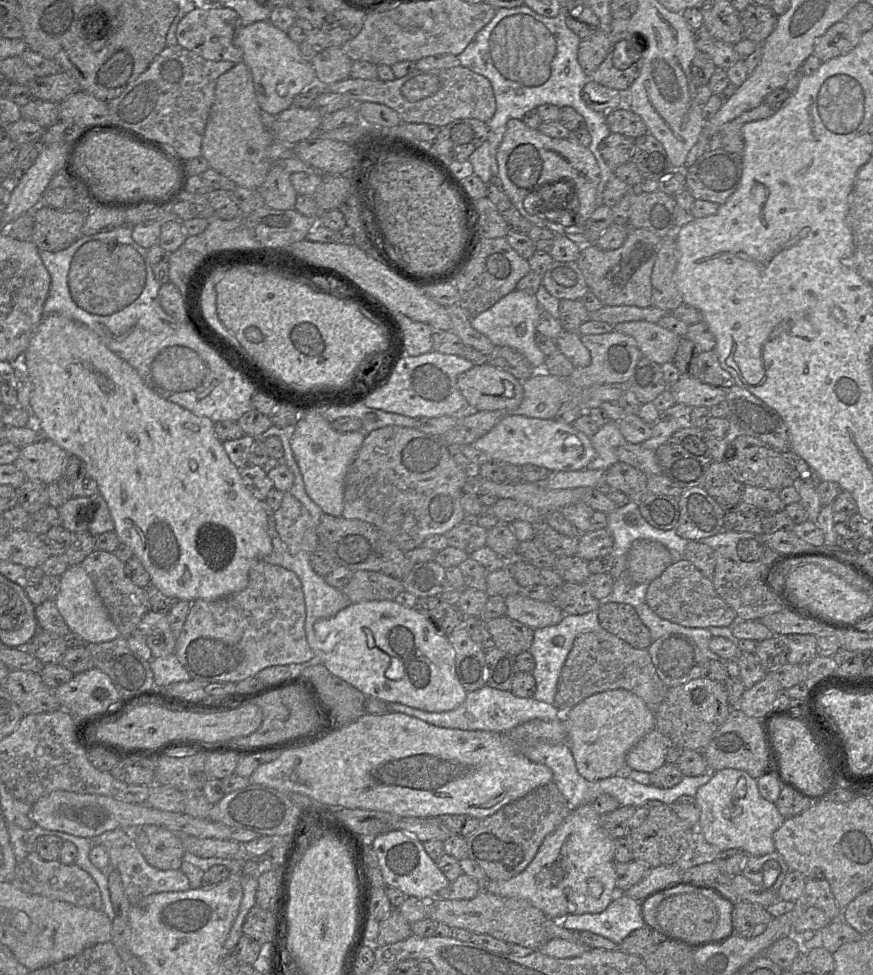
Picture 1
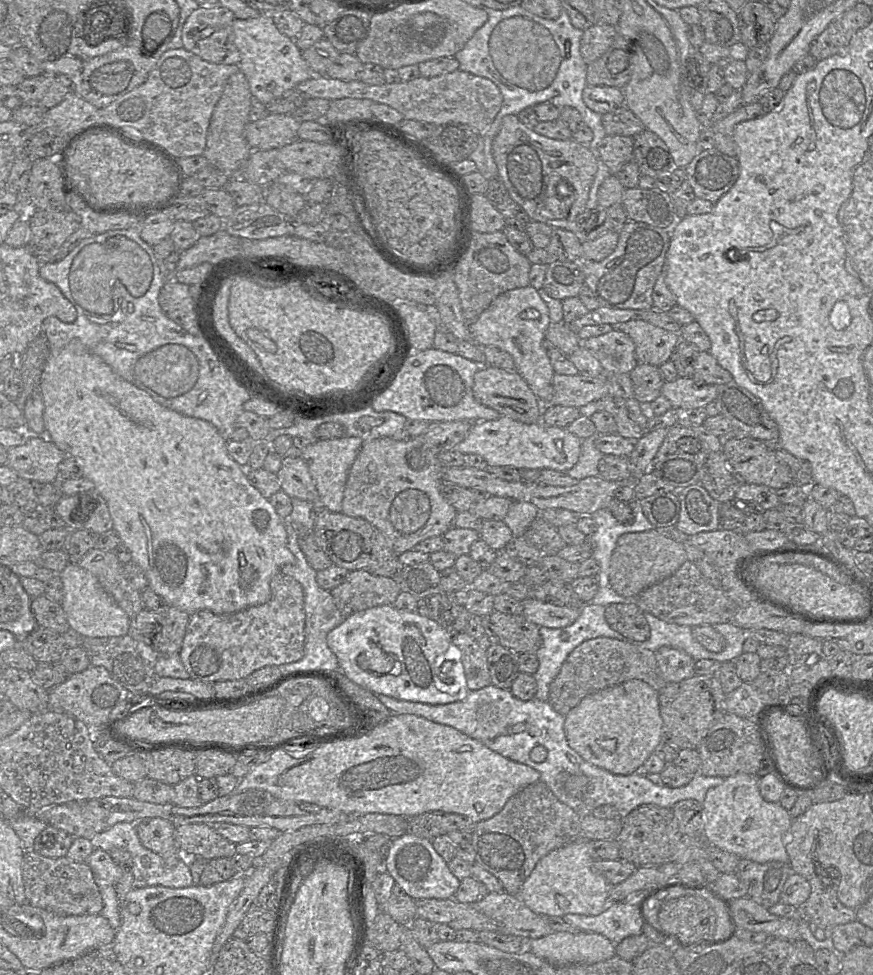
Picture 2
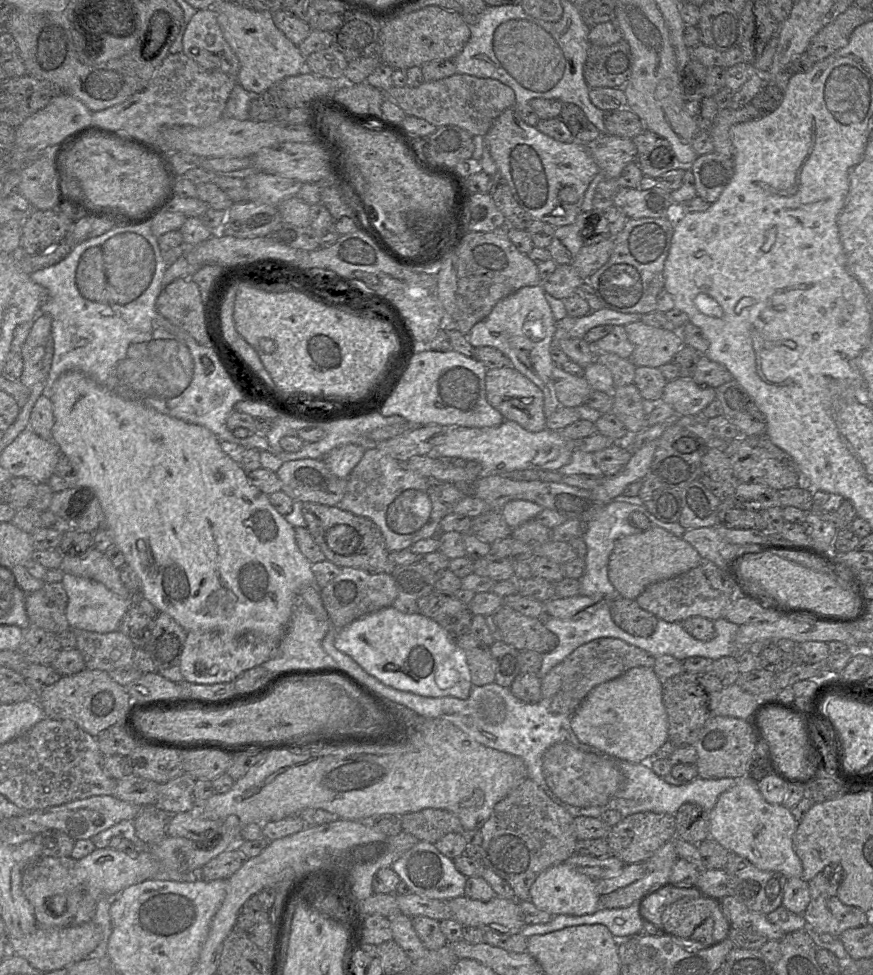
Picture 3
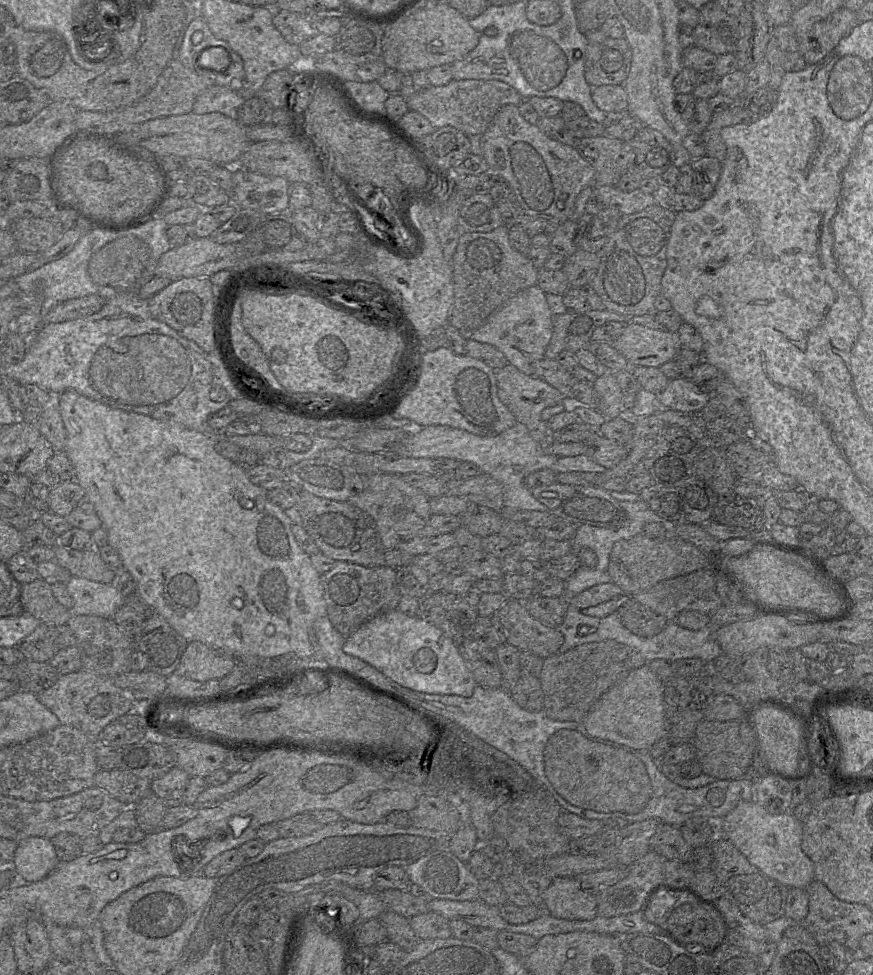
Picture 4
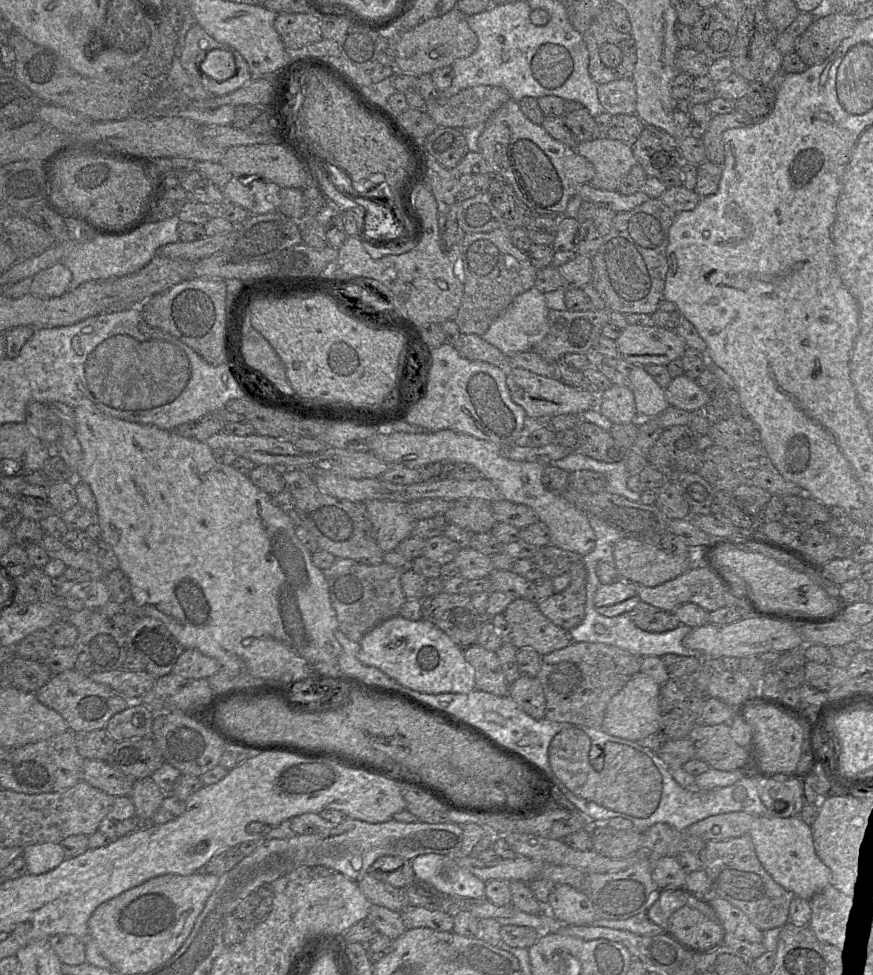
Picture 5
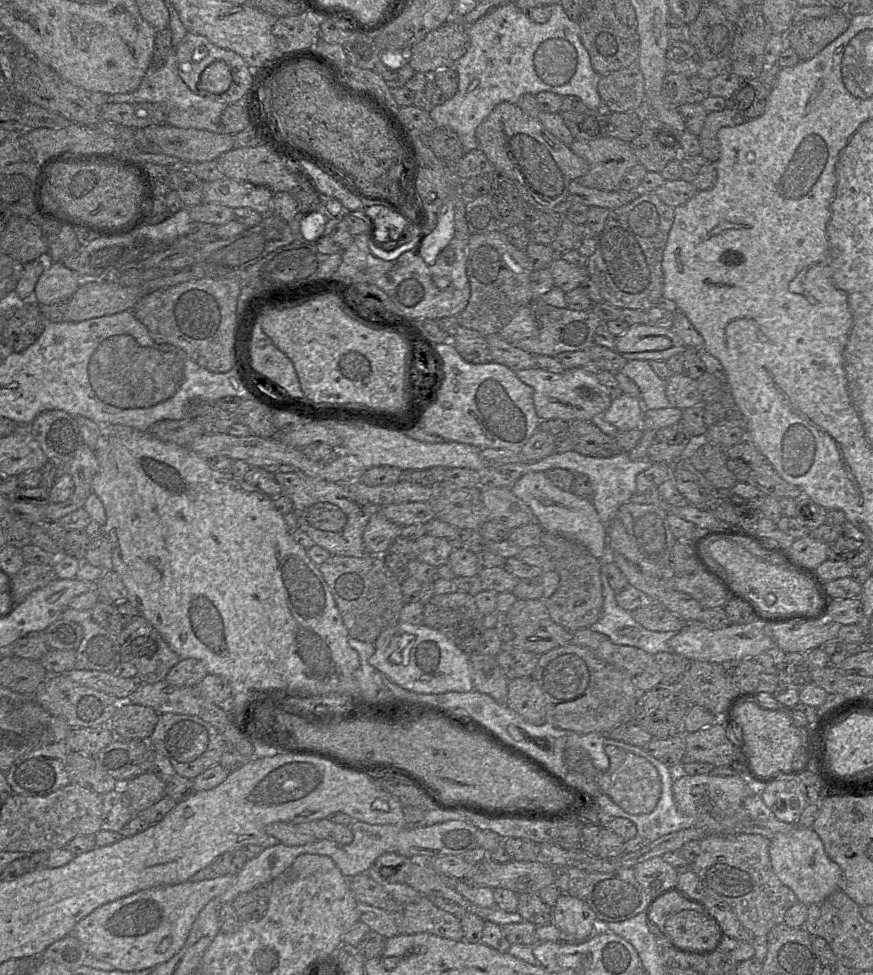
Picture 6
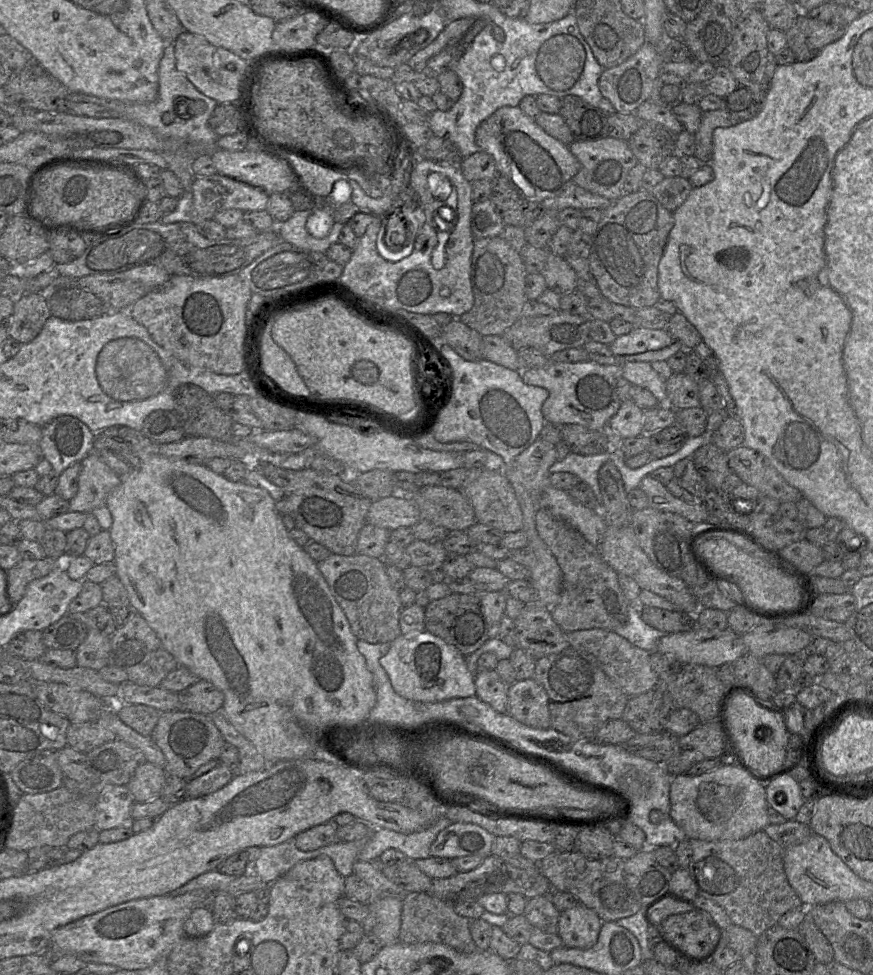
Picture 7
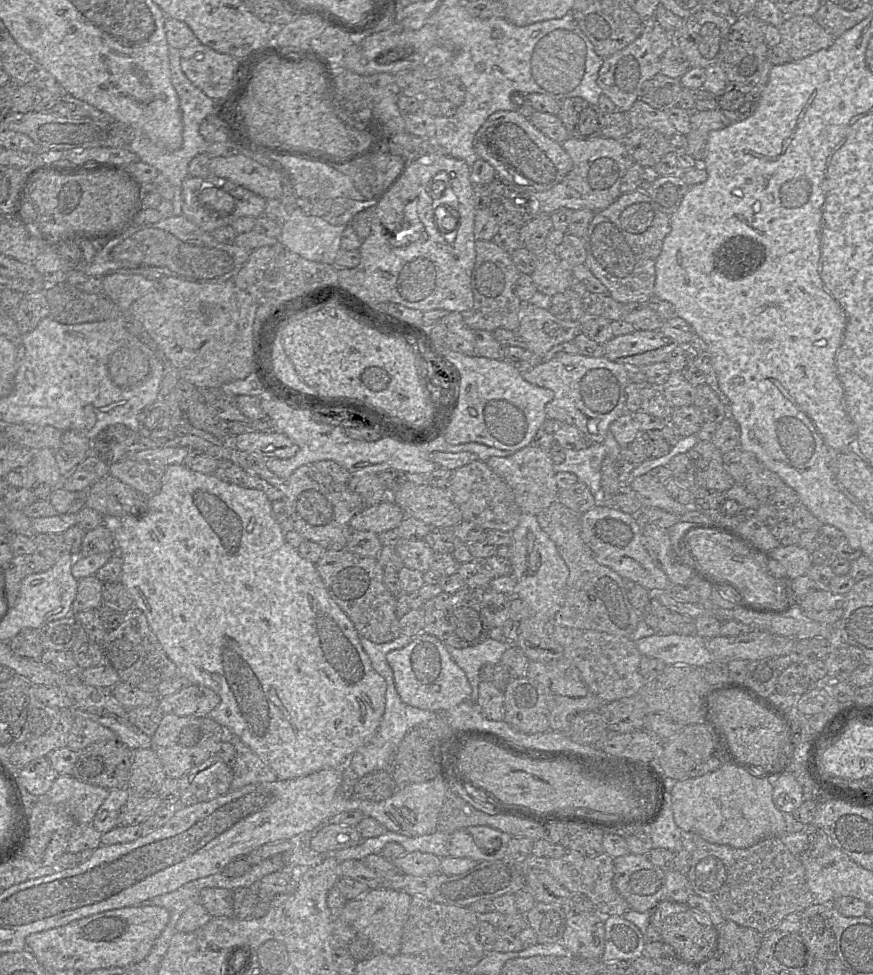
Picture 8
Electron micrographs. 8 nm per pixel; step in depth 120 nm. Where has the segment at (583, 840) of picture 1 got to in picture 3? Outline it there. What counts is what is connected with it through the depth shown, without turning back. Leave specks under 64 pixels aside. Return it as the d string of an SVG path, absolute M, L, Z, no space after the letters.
M565 863L552 866L539 874L529 892L529 901L552 916L592 914L599 908L599 897L596 880L571 869Z

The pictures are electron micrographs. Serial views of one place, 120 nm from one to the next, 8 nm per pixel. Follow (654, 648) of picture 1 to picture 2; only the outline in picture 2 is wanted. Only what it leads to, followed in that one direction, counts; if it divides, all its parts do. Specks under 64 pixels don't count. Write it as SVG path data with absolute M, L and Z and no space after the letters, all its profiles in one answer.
M661 647L655 651L655 656L666 683L680 682L695 675L695 660L683 650Z

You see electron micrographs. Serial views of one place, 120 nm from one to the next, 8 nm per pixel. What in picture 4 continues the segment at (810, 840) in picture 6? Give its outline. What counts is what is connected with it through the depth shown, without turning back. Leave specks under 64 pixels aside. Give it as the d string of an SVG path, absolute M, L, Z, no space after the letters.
M755 799L742 802L721 819L721 835L773 880L789 888L806 889L814 880L814 865L801 848L803 823L792 812L774 815Z

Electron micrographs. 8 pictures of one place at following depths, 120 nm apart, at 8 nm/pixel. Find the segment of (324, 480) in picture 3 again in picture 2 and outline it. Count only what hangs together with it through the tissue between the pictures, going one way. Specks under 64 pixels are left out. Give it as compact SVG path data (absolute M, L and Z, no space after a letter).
M283 457L281 468L276 475L281 490L290 498L298 498L314 505L320 505L315 483L306 462L301 457Z

